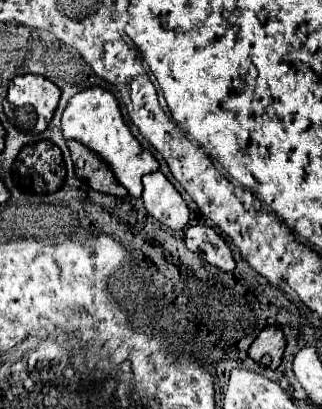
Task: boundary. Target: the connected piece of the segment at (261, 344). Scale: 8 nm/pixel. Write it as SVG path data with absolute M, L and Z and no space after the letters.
M266 327L266 329L256 337L256 341L250 345L248 355L250 355L250 359L254 359L256 363L258 363L264 355L270 355L270 369L276 369L276 367L280 365L284 347L286 347L284 333L282 333L278 327Z

